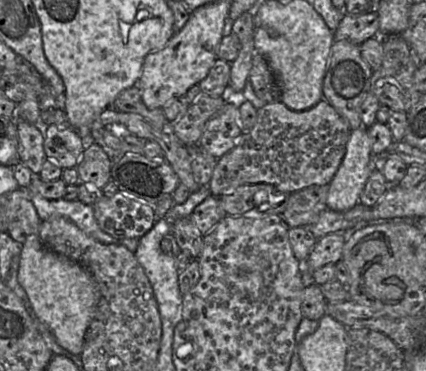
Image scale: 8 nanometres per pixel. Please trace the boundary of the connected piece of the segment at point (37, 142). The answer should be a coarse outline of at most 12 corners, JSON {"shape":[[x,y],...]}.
{"shape":[[16,119],[19,160],[38,176],[44,161],[44,135]]}

